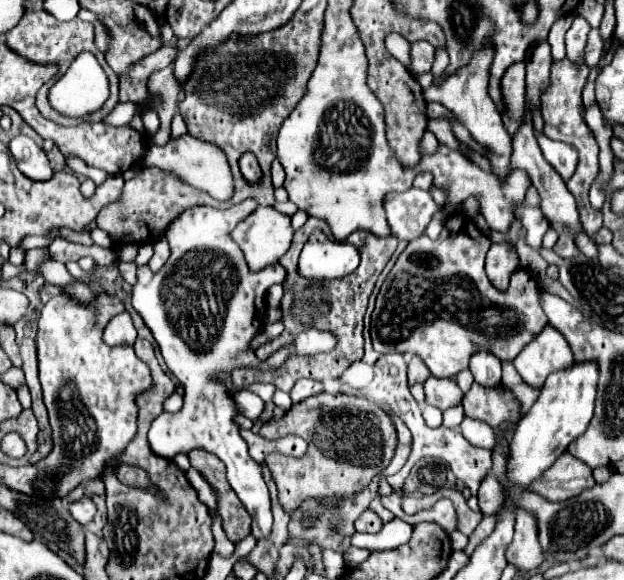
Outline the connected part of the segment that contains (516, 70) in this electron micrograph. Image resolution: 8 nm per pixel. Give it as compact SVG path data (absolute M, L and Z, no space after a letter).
M525 62L515 63L510 66L510 69L504 73L504 79L502 79L502 87L504 87L504 99L506 103L512 107L514 111L514 119L504 119L506 123L506 129L510 135L516 133L516 127L520 125L520 119L522 119L522 113L524 113L524 88L526 69Z

